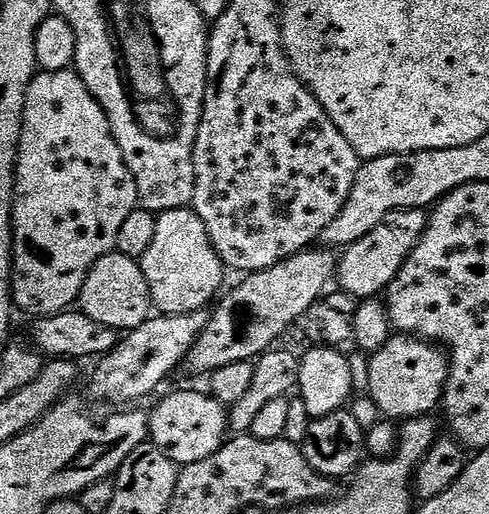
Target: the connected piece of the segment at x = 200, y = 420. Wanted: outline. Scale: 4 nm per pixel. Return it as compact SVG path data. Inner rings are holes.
M208 391L173 392L154 406L148 418L149 440L178 466L211 458L211 454L220 450L231 432L231 416L226 405L218 402Z

